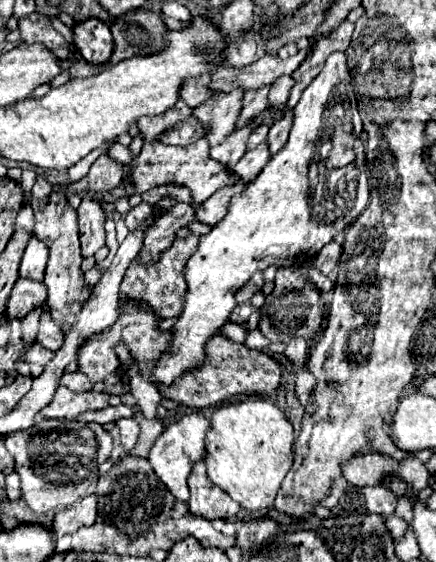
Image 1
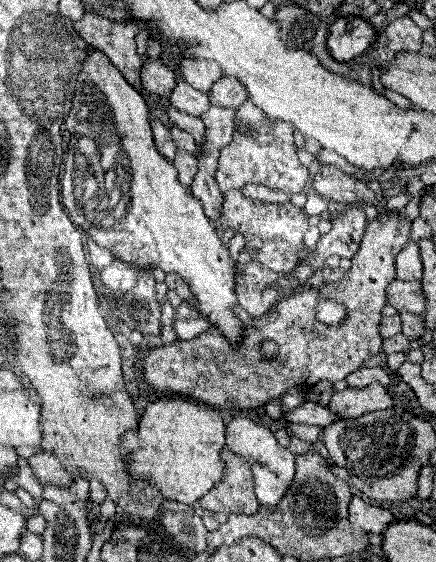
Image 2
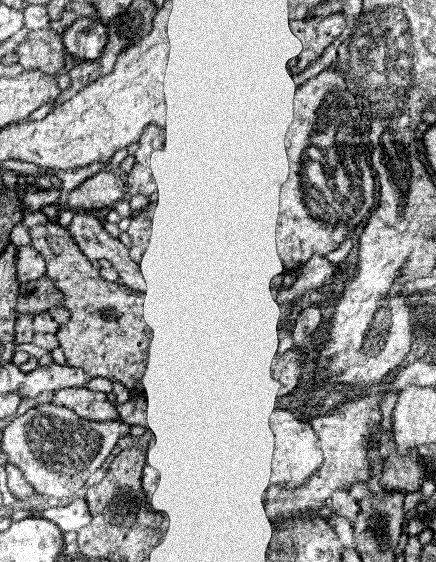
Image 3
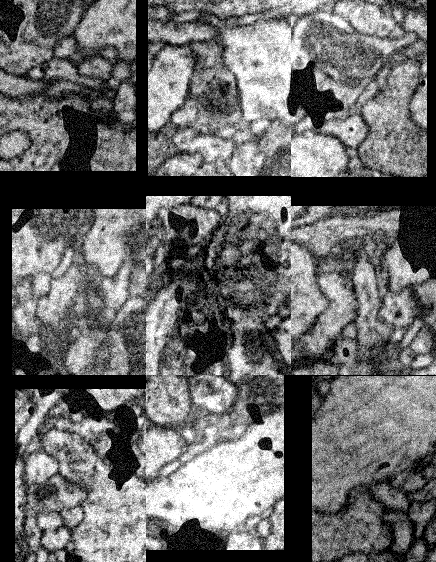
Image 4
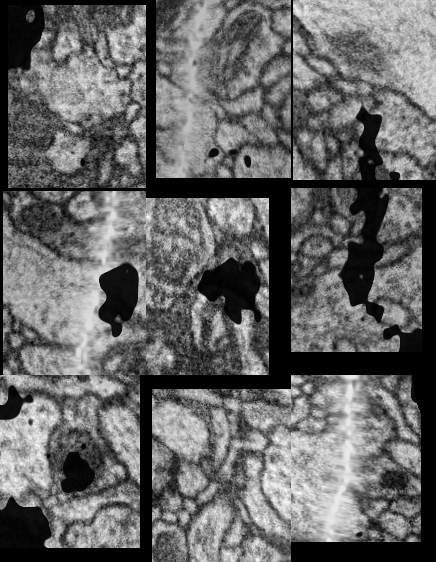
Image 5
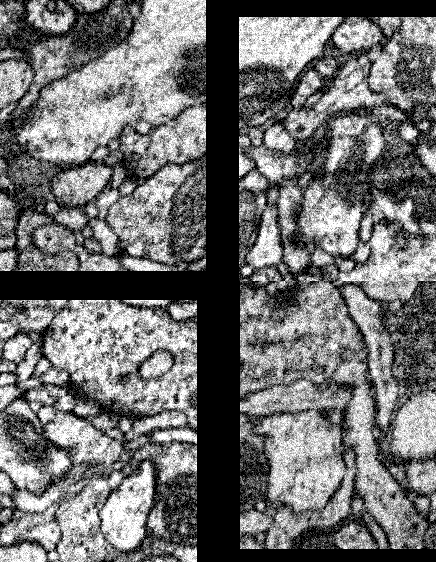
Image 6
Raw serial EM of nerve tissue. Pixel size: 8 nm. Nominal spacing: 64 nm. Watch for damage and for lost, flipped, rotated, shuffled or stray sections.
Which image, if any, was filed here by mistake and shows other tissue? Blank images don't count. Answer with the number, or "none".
none

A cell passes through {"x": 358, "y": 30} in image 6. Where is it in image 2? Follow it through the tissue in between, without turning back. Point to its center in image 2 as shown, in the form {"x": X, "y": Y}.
{"x": 116, "y": 40}

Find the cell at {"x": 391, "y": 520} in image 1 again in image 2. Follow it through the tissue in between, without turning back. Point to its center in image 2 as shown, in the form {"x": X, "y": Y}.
{"x": 36, "y": 525}

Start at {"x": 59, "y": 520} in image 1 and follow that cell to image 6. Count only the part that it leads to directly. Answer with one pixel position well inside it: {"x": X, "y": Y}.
{"x": 48, "y": 535}

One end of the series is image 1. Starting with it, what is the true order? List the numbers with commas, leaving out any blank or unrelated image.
1, 2, 3, 4, 5, 6

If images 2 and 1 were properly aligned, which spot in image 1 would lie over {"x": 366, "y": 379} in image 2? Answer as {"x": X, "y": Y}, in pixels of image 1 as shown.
{"x": 67, "y": 385}

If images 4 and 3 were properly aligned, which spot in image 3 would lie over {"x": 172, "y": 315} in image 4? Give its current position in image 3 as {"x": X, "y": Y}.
{"x": 311, "y": 119}

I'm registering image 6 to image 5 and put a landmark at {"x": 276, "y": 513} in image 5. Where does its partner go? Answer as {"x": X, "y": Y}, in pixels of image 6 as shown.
{"x": 331, "y": 495}

